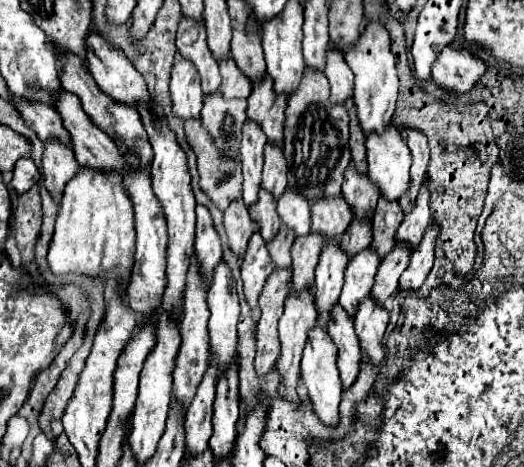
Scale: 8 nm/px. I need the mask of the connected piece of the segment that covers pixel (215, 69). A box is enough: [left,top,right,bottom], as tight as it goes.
[177,17,221,95]

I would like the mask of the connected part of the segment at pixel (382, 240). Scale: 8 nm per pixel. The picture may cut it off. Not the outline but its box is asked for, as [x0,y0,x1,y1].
[371,197,403,257]

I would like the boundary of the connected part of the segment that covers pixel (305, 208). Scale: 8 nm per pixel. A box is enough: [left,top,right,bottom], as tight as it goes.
[277,193,311,235]

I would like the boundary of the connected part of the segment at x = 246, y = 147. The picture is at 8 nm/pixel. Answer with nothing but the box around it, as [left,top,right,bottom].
[241,121,267,205]

